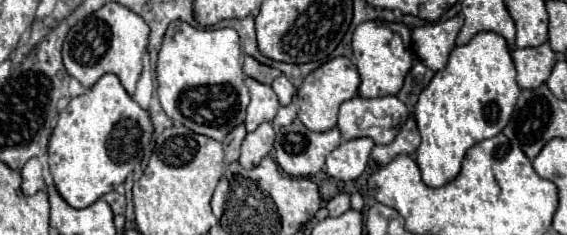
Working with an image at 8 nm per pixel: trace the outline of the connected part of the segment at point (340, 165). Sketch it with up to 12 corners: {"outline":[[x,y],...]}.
{"outline":[[374,141],[342,143],[326,157],[326,173],[338,181],[358,179]]}

